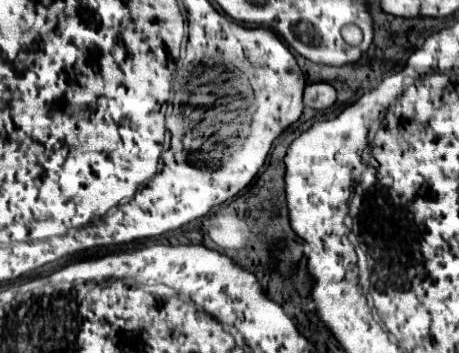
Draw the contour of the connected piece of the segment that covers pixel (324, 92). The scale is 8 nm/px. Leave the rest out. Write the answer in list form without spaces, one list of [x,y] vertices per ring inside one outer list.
[[[326,82],[308,84],[304,88],[304,104],[310,108],[324,110],[324,108],[330,108],[334,102],[336,102],[336,90]]]

